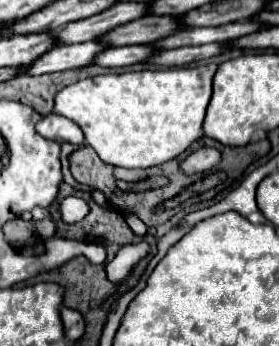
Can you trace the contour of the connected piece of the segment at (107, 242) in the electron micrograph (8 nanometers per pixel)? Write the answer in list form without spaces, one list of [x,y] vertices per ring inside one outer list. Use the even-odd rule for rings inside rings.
[[[61,183],[61,187],[59,187],[59,195],[57,195],[55,203],[49,207],[49,211],[51,211],[53,223],[55,223],[55,227],[57,227],[57,237],[75,239],[75,241],[95,241],[95,243],[101,243],[101,245],[105,245],[105,249],[107,249],[107,259],[113,259],[113,257],[117,255],[117,251],[119,251],[123,245],[139,243],[139,241],[147,241],[147,243],[151,245],[151,253],[149,253],[149,255],[153,255],[153,249],[155,249],[155,247],[153,247],[153,239],[151,239],[149,235],[147,235],[147,237],[137,237],[137,235],[131,231],[131,227],[125,223],[125,219],[123,219],[117,211],[109,211],[109,209],[97,205],[97,203],[91,199],[89,193],[85,193],[85,191],[77,191],[77,189],[69,187],[67,183]],[[67,195],[81,197],[81,199],[85,199],[85,201],[89,203],[89,213],[87,213],[79,223],[75,223],[75,225],[65,225],[65,223],[59,219],[59,203],[61,203]]]

